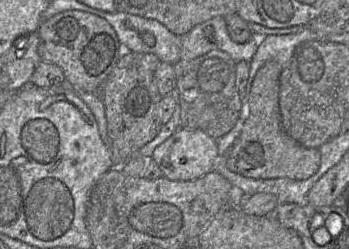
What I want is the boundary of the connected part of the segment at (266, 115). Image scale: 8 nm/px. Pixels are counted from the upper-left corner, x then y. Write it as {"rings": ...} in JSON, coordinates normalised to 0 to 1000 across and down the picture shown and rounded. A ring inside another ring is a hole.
{"rings":[[[762,249],[734,293],[711,398],[713,454],[693,522],[648,618],[650,675],[679,699],[731,719],[822,711],[874,723],[917,671],[914,594],[874,590],[814,522],[799,438],[805,261]]]}

